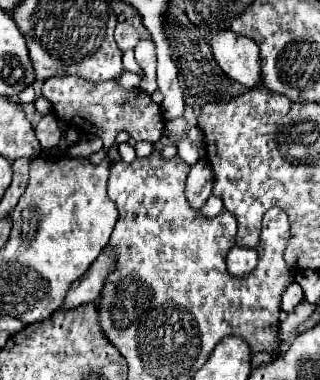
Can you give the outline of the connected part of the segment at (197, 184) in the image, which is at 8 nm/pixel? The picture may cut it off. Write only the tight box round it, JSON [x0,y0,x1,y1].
[185,159,213,209]

